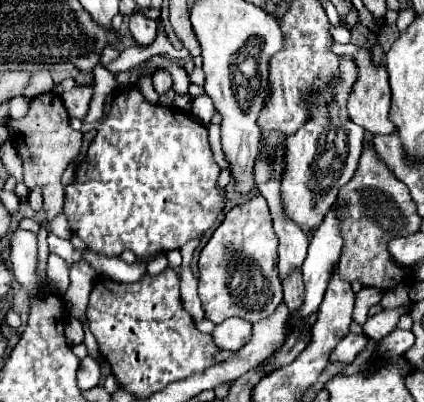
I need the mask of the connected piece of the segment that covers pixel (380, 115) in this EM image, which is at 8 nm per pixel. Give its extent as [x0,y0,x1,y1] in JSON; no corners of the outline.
[332,44,394,134]

